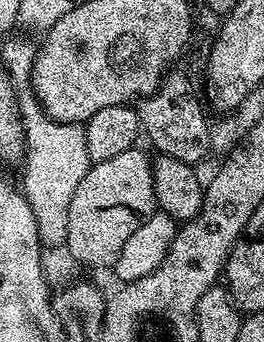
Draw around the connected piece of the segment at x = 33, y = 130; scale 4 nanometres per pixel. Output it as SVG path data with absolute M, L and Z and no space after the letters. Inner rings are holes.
M28 98L20 100L21 120L25 126L23 194L32 209L32 217L36 221L36 231L42 246L47 249L60 248L66 239L71 198L91 166L85 145L85 129L75 123L60 123L50 119L42 111L36 98Z

